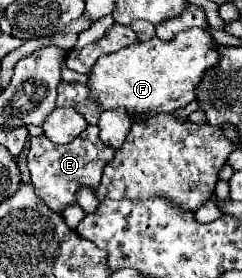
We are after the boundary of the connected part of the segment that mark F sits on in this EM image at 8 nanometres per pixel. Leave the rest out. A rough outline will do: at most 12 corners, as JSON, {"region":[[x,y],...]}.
{"region":[[204,29],[102,55],[88,87],[132,117],[194,101],[218,43]]}

